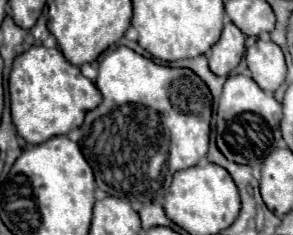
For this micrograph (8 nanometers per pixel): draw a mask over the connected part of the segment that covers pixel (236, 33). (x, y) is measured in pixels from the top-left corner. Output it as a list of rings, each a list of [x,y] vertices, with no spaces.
[[[226,22],[220,40],[210,50],[208,56],[210,70],[216,76],[228,76],[228,72],[240,64],[242,56],[244,56],[244,34],[232,22]]]

